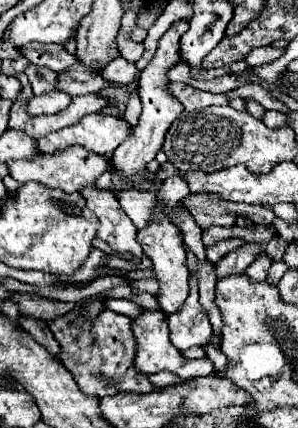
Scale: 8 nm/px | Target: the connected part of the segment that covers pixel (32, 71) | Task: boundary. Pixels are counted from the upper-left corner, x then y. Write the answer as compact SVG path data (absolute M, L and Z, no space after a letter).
M28 64L24 72L32 84L34 94L46 94L50 90L56 90L56 74L50 68Z

